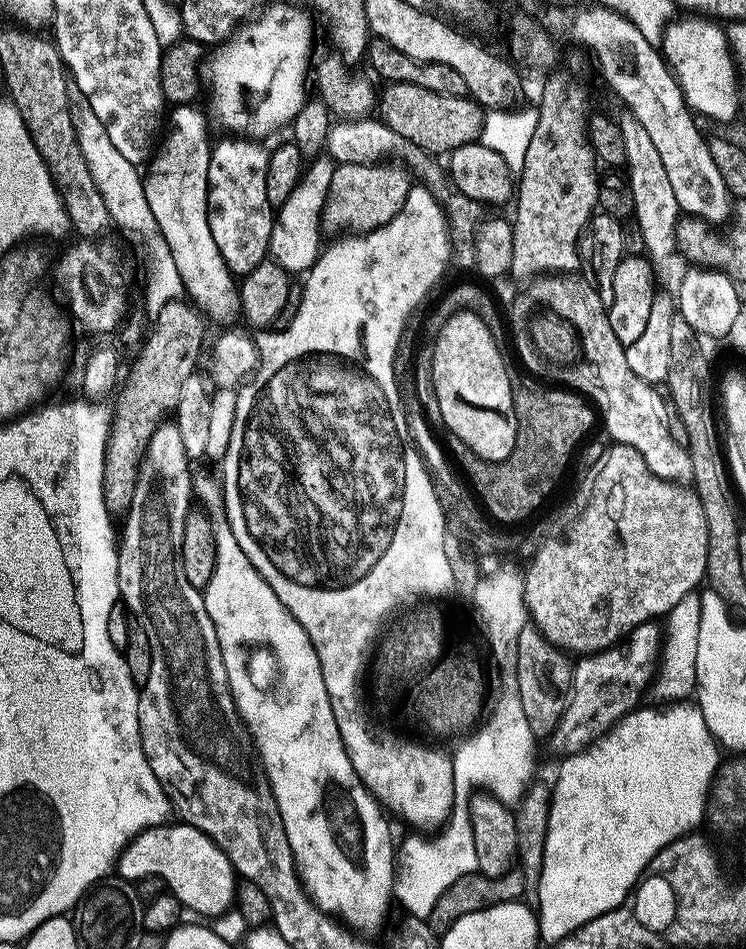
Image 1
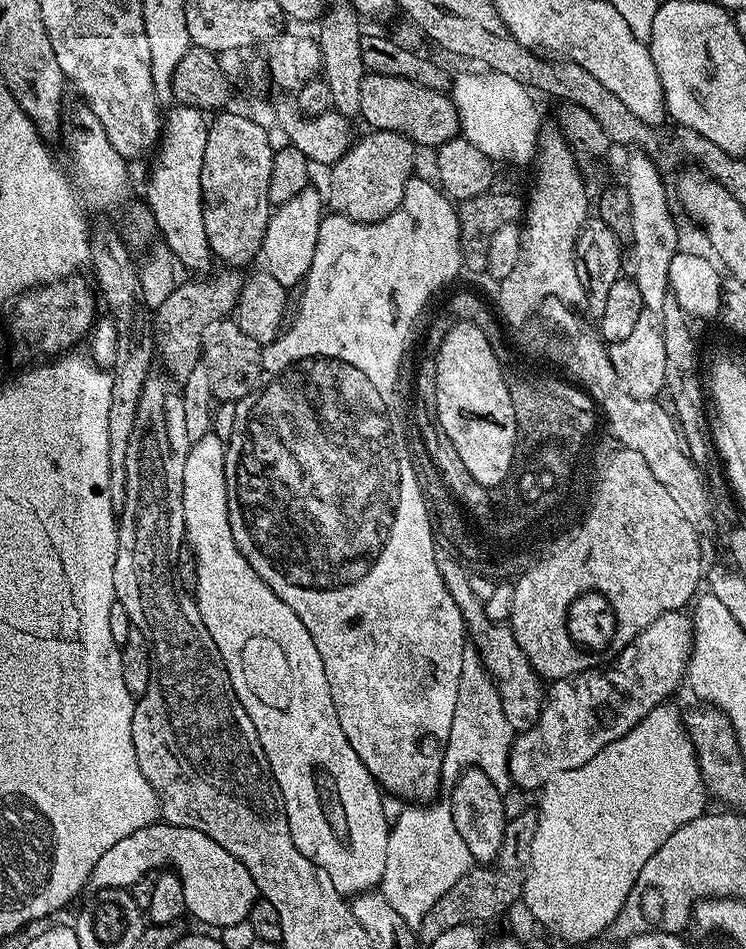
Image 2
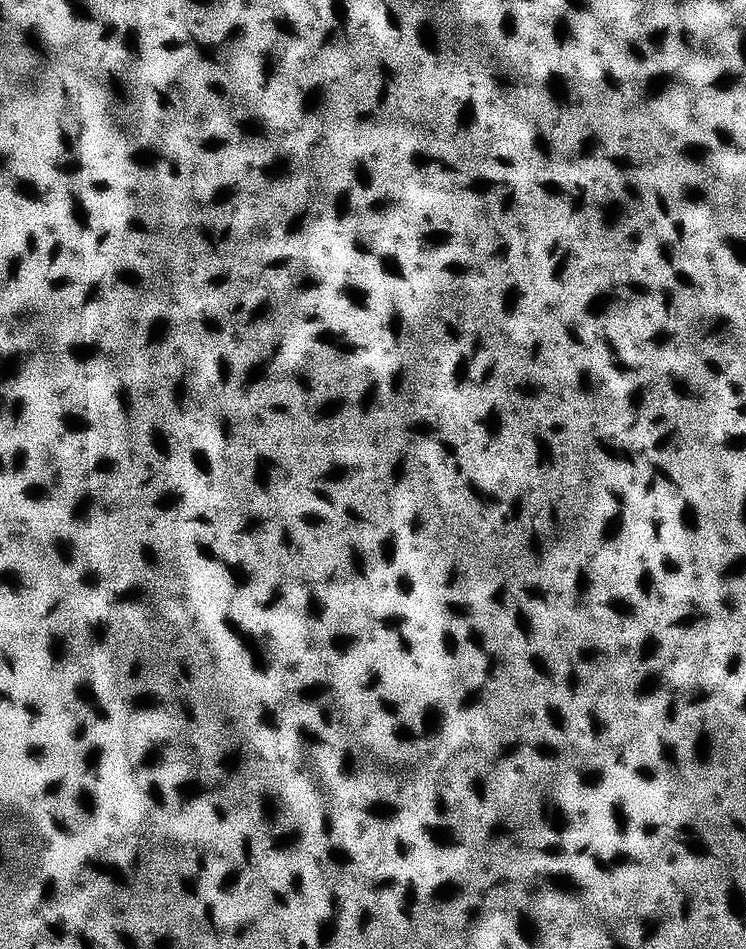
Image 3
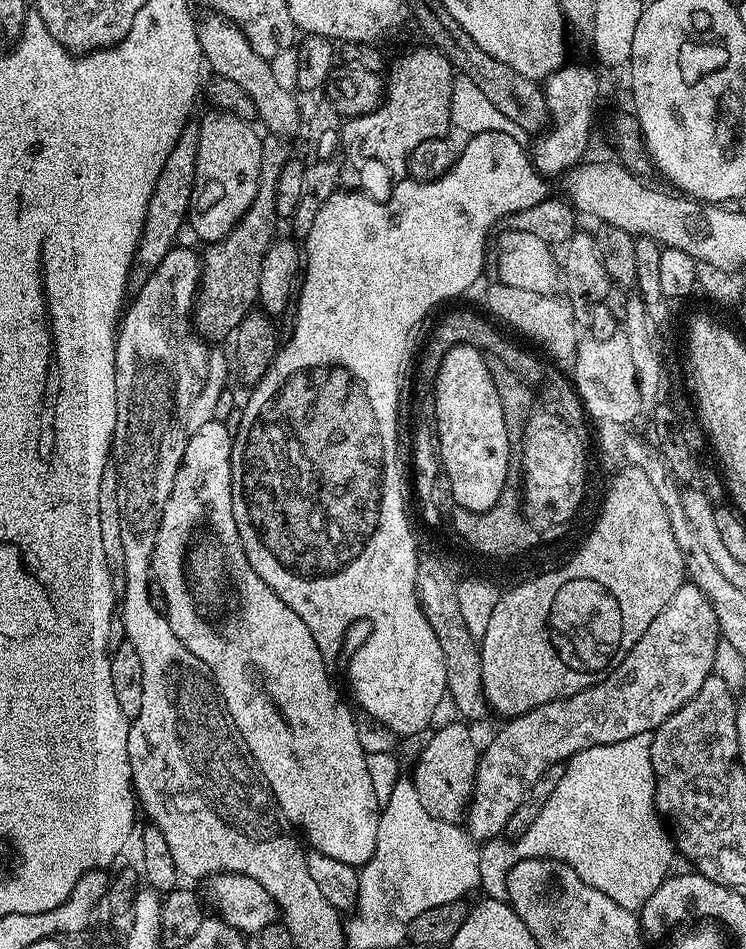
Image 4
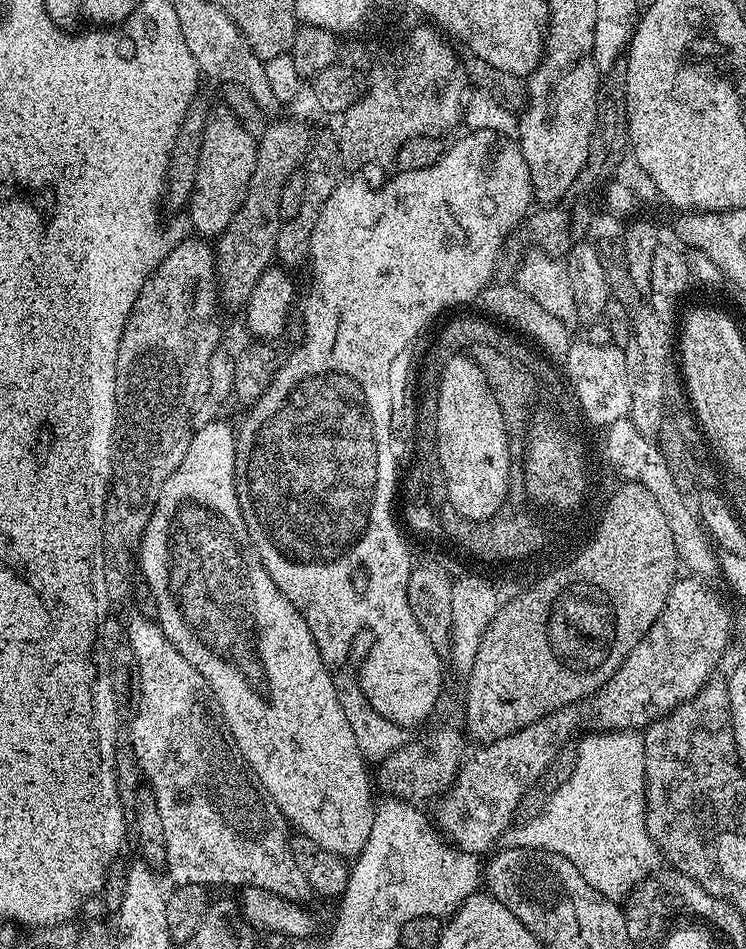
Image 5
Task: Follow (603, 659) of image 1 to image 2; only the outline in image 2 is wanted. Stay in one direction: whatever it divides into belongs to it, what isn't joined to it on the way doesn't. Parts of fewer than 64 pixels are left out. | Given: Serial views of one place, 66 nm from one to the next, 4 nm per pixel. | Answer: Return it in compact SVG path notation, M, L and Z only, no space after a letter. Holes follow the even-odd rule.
M684 610L667 612L654 618L654 622L650 622L650 626L646 626L642 634L638 634L638 638L634 638L632 644L626 645L619 656L607 666L591 668L589 672L576 673L571 679L555 681L551 685L550 695L545 699L544 708L536 724L523 729L513 739L507 765L510 780L520 788L543 789L544 784L550 778L554 778L554 774L574 770L590 762L590 758L594 758L598 750L634 730L634 726L638 726L638 722L642 722L642 718L646 718L650 710L665 703L671 697L668 695L685 679L688 657L692 655L694 620L686 613Z

